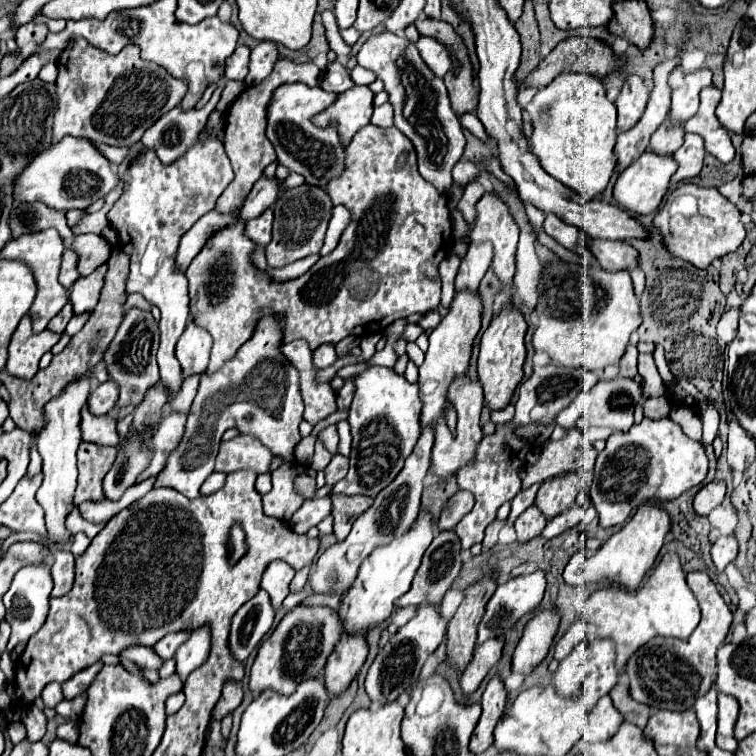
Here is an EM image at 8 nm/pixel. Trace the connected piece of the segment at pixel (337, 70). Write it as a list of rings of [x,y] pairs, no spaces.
[[[333,61],[333,63],[327,65],[327,69],[325,69],[323,77],[321,77],[319,87],[321,87],[323,91],[341,95],[343,91],[347,91],[347,89],[353,87],[353,81],[351,81],[351,77],[349,77],[349,71],[347,71],[341,63]]]

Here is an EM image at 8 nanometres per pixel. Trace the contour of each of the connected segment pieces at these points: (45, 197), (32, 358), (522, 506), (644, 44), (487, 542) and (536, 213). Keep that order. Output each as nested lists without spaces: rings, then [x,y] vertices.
[[[65,137],[27,163],[15,179],[13,195],[15,203],[41,201],[53,209],[69,211],[89,207],[99,197],[105,197],[117,183],[119,177],[111,171],[111,163],[91,145],[89,139]]]
[[[25,315],[13,333],[11,345],[9,345],[9,361],[5,369],[19,379],[31,379],[39,369],[39,359],[43,353],[47,353],[61,335],[51,331],[33,333],[31,331],[31,319]]]
[[[540,483],[532,485],[529,489],[521,490],[511,501],[511,511],[505,523],[513,526],[517,517],[529,506],[533,505]]]
[[[615,1],[615,15],[607,23],[611,35],[625,37],[639,49],[647,49],[653,37],[653,21],[643,1]]]
[[[495,519],[495,521],[485,529],[485,539],[483,539],[483,543],[481,543],[485,549],[491,549],[491,547],[497,543],[497,535],[499,535],[501,527],[503,527],[503,521]]]
[[[525,203],[525,211],[527,211],[527,217],[529,217],[529,221],[531,221],[533,227],[541,227],[543,225],[543,219],[545,219],[543,211],[535,209],[531,203]]]

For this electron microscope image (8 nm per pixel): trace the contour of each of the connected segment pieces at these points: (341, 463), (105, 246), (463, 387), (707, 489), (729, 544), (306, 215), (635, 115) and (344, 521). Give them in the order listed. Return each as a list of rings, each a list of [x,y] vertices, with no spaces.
[[[333,455],[331,463],[325,469],[327,485],[335,485],[337,481],[341,481],[347,475],[347,469],[349,469],[349,459],[341,457],[341,455]]]
[[[93,233],[79,235],[73,241],[71,249],[79,255],[79,273],[83,277],[91,275],[97,267],[107,263],[107,259],[111,255],[109,243],[101,235],[93,235]]]
[[[469,375],[457,377],[449,387],[447,403],[457,413],[457,427],[455,427],[455,433],[451,433],[447,423],[443,423],[443,419],[439,419],[439,423],[435,425],[435,445],[433,445],[431,465],[433,465],[439,479],[445,479],[447,475],[455,473],[457,469],[469,465],[473,461],[477,445],[483,437],[481,427],[479,427],[479,415],[481,415],[481,407],[483,407],[483,391],[481,391],[481,385],[477,381],[469,379]]]
[[[711,481],[705,487],[701,487],[701,491],[695,495],[693,507],[699,515],[709,515],[711,509],[715,509],[717,505],[723,503],[723,497],[725,497],[725,483]]]
[[[733,535],[717,537],[717,541],[711,545],[711,557],[717,571],[723,571],[737,557],[737,539]]]
[[[301,185],[295,189],[287,189],[285,195],[275,203],[273,213],[273,239],[267,245],[267,267],[285,267],[287,263],[305,259],[307,255],[319,253],[323,247],[323,235],[327,231],[327,223],[331,219],[331,201],[329,195],[321,187]]]
[[[627,75],[621,87],[619,97],[615,99],[617,107],[617,131],[623,133],[631,129],[643,115],[649,99],[649,89],[645,87],[639,75]]]
[[[333,493],[331,495],[331,501],[333,501],[333,535],[337,537],[337,541],[343,541],[349,531],[351,531],[351,525],[353,521],[363,515],[363,511],[367,511],[367,507],[371,507],[373,499],[371,497],[365,497],[365,495],[337,495]]]

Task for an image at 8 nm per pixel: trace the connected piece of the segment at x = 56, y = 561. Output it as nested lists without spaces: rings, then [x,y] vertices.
[[[61,549],[53,551],[53,567],[51,567],[53,591],[51,591],[51,597],[61,597],[71,589],[73,563],[75,563],[75,557],[69,551],[61,551]]]

